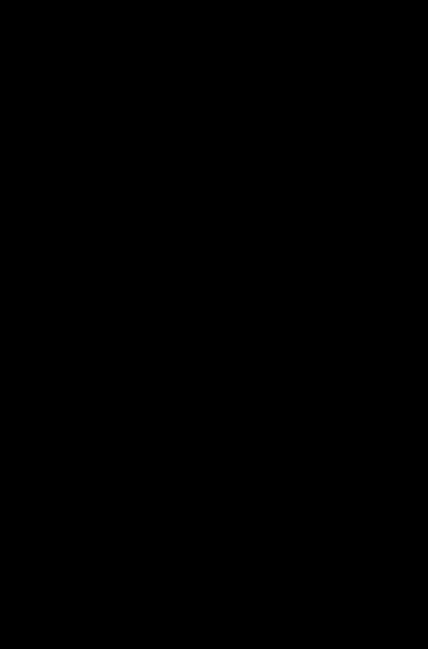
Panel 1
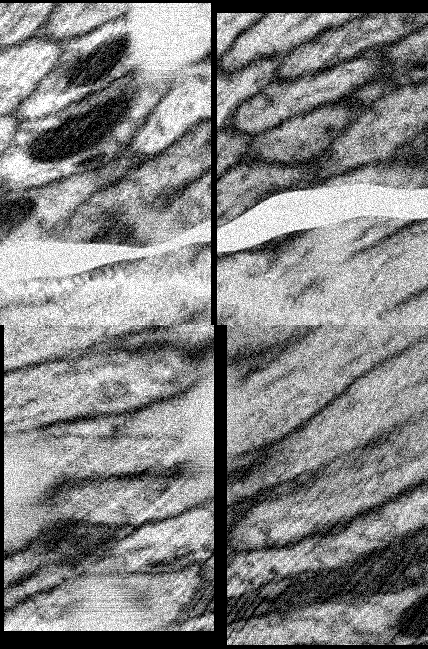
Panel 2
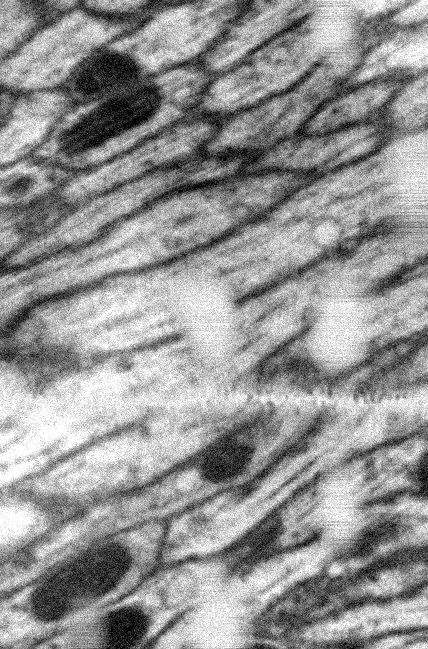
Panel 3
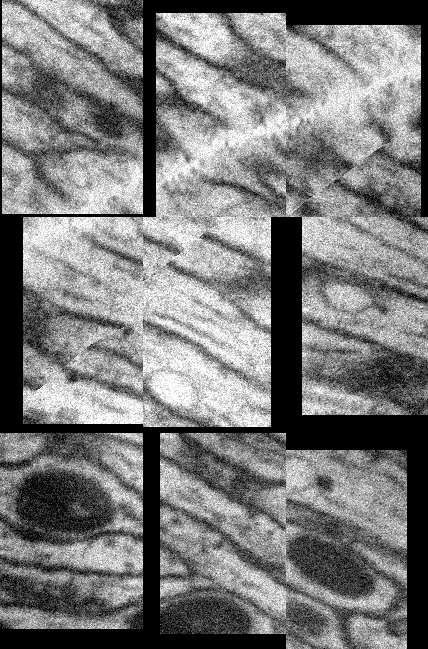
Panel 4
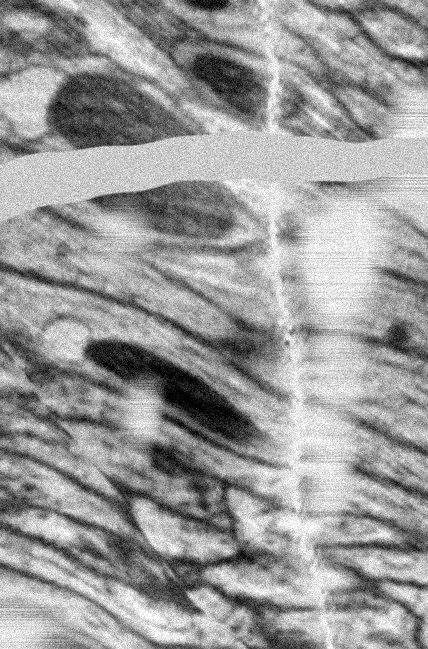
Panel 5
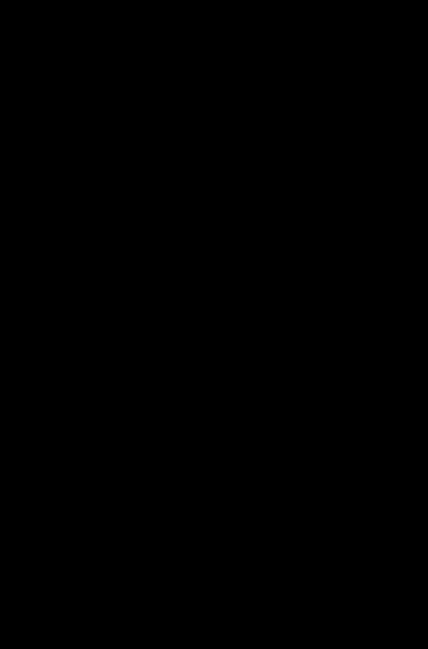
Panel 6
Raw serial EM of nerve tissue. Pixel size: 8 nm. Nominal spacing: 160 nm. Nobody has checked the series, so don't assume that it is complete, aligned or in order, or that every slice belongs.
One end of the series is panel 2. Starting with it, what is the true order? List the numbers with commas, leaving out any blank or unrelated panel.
2, 3, 4, 5

